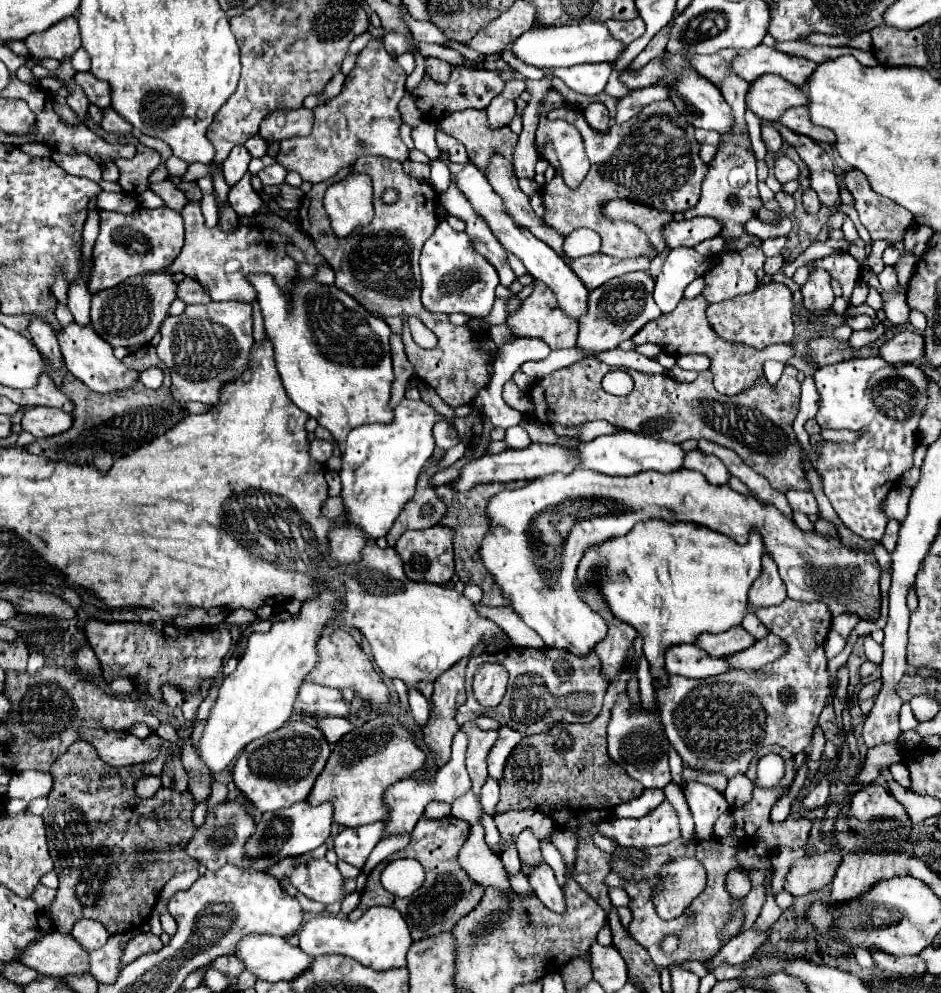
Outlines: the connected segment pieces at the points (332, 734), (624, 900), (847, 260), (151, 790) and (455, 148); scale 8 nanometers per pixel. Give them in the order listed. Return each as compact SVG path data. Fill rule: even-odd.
M312 716L316 722L316 728L320 728L324 732L324 738L328 740L328 744L336 744L342 736L346 736L348 732L352 732L356 726L346 720L346 718L322 718L322 716Z
M610 888L608 892L610 892L610 900L616 908L630 904L630 896L624 892L624 888Z
M838 252L838 254L818 258L814 262L814 266L816 268L826 268L830 272L830 276L836 278L842 284L844 300L850 300L852 290L854 290L858 278L860 278L860 262L854 256Z
M155 775L143 776L135 784L136 794L142 798L153 796L161 787L161 776Z
M439 128L436 132L436 142L441 152L448 153L450 162L455 164L463 164L469 161L469 159L466 159L464 146L455 138L452 138L442 132Z

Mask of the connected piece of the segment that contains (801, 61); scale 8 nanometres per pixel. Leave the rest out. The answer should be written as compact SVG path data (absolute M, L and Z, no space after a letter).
M764 44L752 50L740 50L738 56L732 60L732 68L746 82L756 80L764 74L776 74L796 86L804 86L808 82L808 76L812 76L812 72L816 70L816 66L818 64L808 58L788 56Z

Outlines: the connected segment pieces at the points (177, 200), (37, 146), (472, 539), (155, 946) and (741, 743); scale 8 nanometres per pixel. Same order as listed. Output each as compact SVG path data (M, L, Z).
M170 178L152 184L150 190L156 192L156 194L166 202L166 206L172 208L172 210L176 210L176 212L180 212L180 210L184 208L184 204L188 202L188 200L186 200L186 194L184 194L178 186L174 186Z
M28 142L28 144L22 144L20 146L20 150L22 152L26 152L26 154L30 154L30 156L50 156L50 148L46 146L46 144L42 144L42 142Z
M516 482L516 484L478 484L476 488L472 488L472 492L452 492L452 488L448 486L438 486L436 492L438 496L444 500L444 504L448 506L448 514L446 518L442 518L440 524L450 526L454 530L454 560L456 560L456 574L460 576L460 580L464 584L476 584L484 590L484 598L482 604L484 606L510 606L508 600L504 600L500 588L496 588L492 576L488 576L488 570L484 568L484 564L480 564L480 540L484 538L484 532L488 530L488 514L486 514L486 504L490 500L490 496L502 492L504 488L522 488L522 484L526 482Z
M150 932L146 934L138 934L136 938L132 938L128 944L126 944L126 950L124 950L124 956L122 956L122 964L128 964L144 954L152 954L152 952L158 952L162 948L162 940L152 936Z
M786 598L784 604L780 606L758 608L752 612L770 628L772 634L780 636L788 644L788 652L776 662L768 664L768 670L770 670L768 674L730 670L722 676L712 676L704 680L670 676L670 686L658 692L660 702L662 702L662 722L666 728L666 736L672 748L680 754L682 762L690 766L692 770L720 772L728 780L734 778L736 774L746 774L750 760L762 746L778 744L790 750L794 756L806 750L810 744L810 732L818 724L818 716L828 700L830 686L832 686L828 660L824 656L824 640L832 624L832 616L826 604L822 602L802 604L802 602Z

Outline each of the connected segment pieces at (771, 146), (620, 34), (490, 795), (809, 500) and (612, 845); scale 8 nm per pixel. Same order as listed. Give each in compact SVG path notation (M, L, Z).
M764 126L764 128L762 128L762 140L764 140L764 144L766 144L766 148L768 148L770 152L778 154L778 152L782 150L784 140L782 140L782 136L778 134L778 130L774 130L774 128L770 128L770 126Z
M634 18L630 22L608 20L606 26L612 32L612 36L618 38L618 40L622 40L624 44L630 44L630 42L634 42L636 38L640 38L644 34L644 22L640 18Z
M488 778L488 780L484 782L484 786L482 786L482 792L480 792L480 800L482 800L482 806L484 806L486 812L494 814L498 796L500 796L500 792L498 792L498 782L492 780L492 778Z
M790 490L786 494L792 510L798 510L798 512L804 512L806 516L810 514L818 514L818 504L816 504L816 498L812 492L798 492L798 490Z
M598 832L594 834L594 843L604 852L608 852L608 854L612 854L614 850L616 850L616 842L612 842L612 838L602 836L602 834L598 834Z

